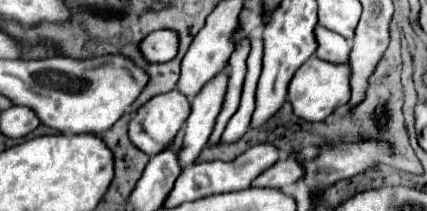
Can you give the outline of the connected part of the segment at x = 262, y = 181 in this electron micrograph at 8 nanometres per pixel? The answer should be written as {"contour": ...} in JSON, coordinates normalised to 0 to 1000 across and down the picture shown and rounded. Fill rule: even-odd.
{"contour":[[[653,754],[644,782],[621,801],[602,848],[593,848],[588,886],[635,886],[635,896],[663,896],[672,877],[686,877],[710,829],[710,791],[691,773],[686,754]]]}

